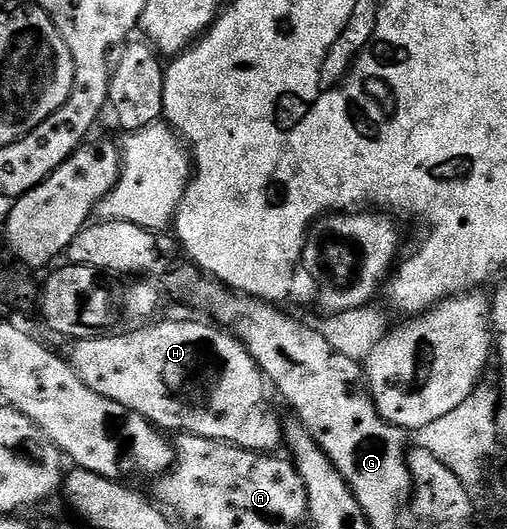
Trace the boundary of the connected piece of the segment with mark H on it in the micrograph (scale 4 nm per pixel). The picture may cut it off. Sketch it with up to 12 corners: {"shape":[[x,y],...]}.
{"shape":[[164,320],[73,340],[102,398],[165,433],[281,450],[231,331]]}

